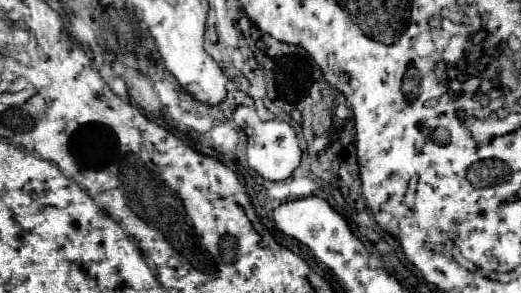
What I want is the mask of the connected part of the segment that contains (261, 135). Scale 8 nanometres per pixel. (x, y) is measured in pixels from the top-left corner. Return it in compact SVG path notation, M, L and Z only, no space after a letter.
M238 106L234 112L234 122L240 128L244 128L244 132L248 134L248 164L250 164L250 168L254 168L266 180L286 180L292 176L292 172L300 164L302 150L298 146L296 132L292 130L290 124L286 124L284 120L276 120L276 118L270 122L256 124L258 118L256 118L256 110L252 106Z

